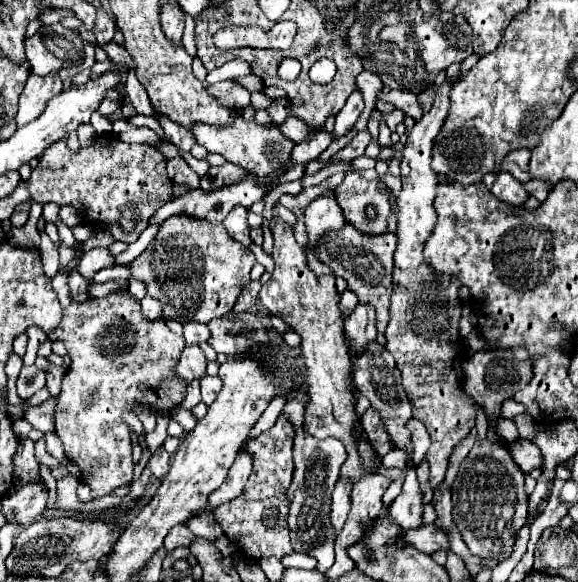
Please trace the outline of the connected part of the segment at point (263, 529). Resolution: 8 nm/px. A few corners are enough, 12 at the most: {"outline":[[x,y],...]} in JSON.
{"outline":[[295,427],[249,439],[251,477],[213,513],[251,559],[293,551],[285,495]]}

